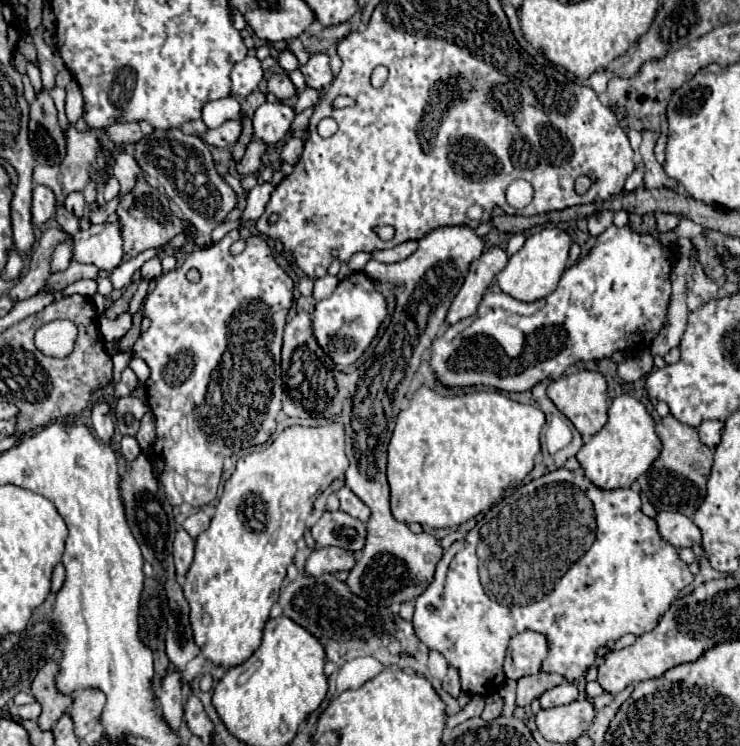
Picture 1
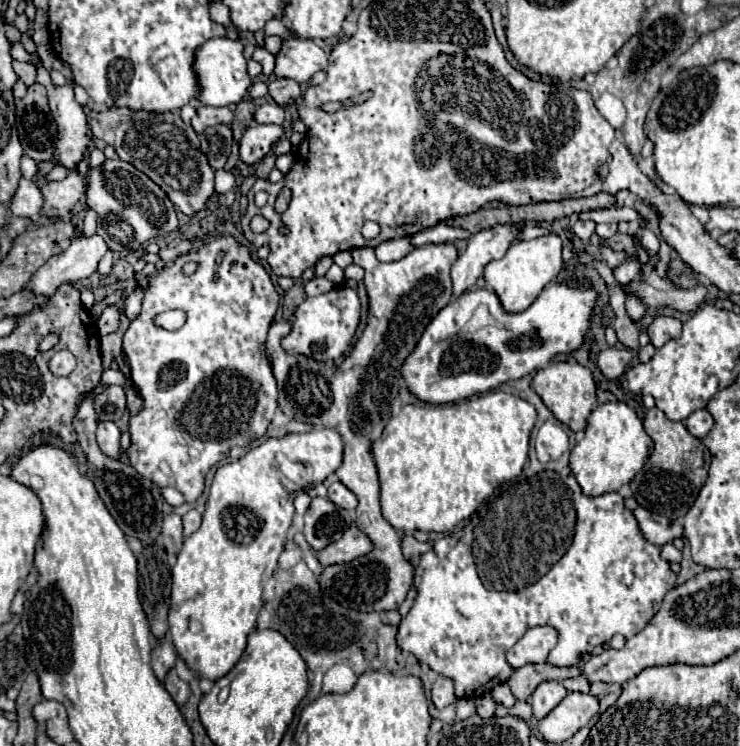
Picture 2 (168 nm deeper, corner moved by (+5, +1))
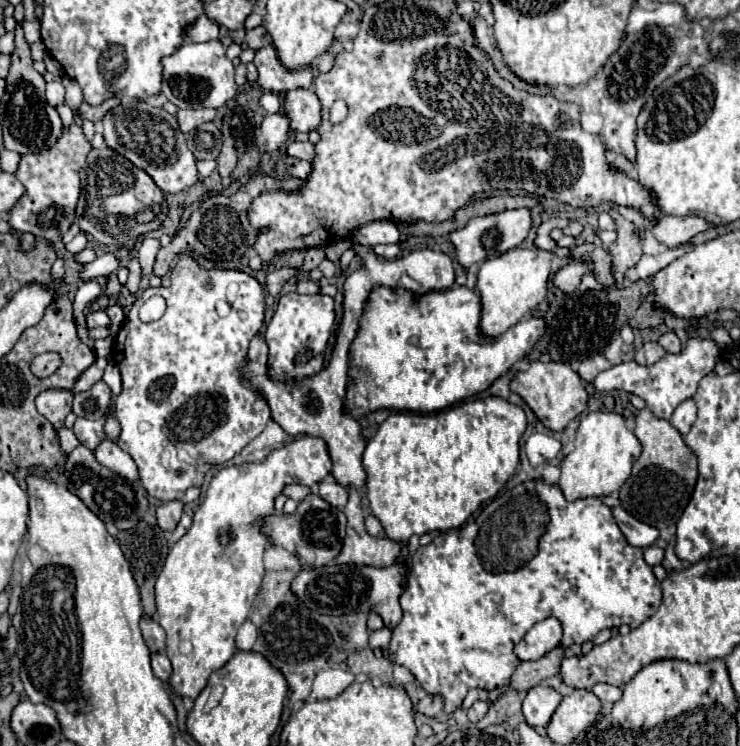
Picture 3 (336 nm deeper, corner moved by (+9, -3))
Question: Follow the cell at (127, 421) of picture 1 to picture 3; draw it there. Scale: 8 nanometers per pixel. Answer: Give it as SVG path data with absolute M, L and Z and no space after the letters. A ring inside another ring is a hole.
M103 380L93 384L89 390L75 394L73 398L73 414L91 420L101 418L109 406L111 406L111 390Z

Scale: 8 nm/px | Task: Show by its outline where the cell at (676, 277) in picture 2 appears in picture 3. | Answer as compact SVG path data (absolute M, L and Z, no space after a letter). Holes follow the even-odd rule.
M649 280L633 282L627 288L609 286L607 290L589 290L575 294L567 294L551 286L547 302L549 308L545 312L535 310L535 316L541 316L545 320L545 336L539 340L541 352L555 362L575 364L591 354L603 352L603 348L613 340L615 334L621 332L625 324L631 328L655 328L663 322L663 312L655 310L653 306L655 294L651 292Z

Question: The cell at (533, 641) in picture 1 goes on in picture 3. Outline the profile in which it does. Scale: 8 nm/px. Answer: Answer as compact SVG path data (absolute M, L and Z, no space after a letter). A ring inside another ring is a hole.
M553 616L537 622L527 636L515 646L515 654L519 660L539 660L541 656L545 656L547 652L551 652L551 648L559 646L561 642L561 622Z

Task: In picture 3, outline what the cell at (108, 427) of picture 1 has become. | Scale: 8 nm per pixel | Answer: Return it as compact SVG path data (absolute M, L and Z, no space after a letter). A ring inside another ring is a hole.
M109 440L101 442L101 446L95 450L95 458L101 466L109 468L117 476L123 476L127 480L137 480L139 478L133 458L127 452L123 452L115 442L109 442Z

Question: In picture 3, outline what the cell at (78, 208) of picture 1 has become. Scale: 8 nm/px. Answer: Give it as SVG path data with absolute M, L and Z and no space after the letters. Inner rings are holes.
M75 122L63 130L59 140L43 154L21 154L19 168L15 172L17 180L25 186L25 194L9 210L9 226L15 232L31 232L47 242L59 242L75 220L75 206L79 200L79 170L85 164L87 152L91 150L81 126Z

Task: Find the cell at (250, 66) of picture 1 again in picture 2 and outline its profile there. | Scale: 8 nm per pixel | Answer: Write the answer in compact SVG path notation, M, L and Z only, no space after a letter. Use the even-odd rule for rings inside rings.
M229 38L207 40L203 48L195 54L195 72L201 82L199 100L207 106L235 106L243 100L245 92L251 88L253 80L247 74L247 60L243 56L243 44Z

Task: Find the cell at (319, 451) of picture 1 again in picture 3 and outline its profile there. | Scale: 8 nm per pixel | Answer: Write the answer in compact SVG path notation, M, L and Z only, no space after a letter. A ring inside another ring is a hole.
M301 436L279 450L273 450L261 464L227 466L211 480L205 500L193 514L191 528L181 540L171 546L155 582L157 618L167 632L165 650L173 666L169 686L175 696L197 698L197 694L205 688L209 674L227 664L227 660L235 654L235 634L247 620L247 614L265 574L263 552L269 540L261 534L261 524L263 516L267 516L267 496L275 498L281 492L283 484L319 484L329 472L331 460L325 442L315 436Z

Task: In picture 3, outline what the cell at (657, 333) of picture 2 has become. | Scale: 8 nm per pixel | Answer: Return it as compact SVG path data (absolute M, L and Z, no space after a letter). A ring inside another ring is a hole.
M667 332L665 336L661 336L659 344L661 344L667 352L671 352L671 354L677 354L677 352L681 350L681 342L679 342L679 338L677 338L675 332Z

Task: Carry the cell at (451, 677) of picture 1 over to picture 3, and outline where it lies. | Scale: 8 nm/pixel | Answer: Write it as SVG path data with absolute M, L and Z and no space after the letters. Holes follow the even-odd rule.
M427 694L423 700L419 700L417 710L419 710L421 714L425 714L425 716L435 718L435 716L439 716L439 714L443 712L443 698L441 698L441 696L431 696L431 694Z

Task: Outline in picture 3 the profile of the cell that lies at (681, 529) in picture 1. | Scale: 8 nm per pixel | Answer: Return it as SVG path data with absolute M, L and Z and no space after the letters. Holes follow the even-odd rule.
M613 506L611 514L613 514L613 520L617 522L619 530L623 532L623 536L627 538L627 542L631 546L647 548L657 540L657 536L659 536L657 528L651 528L647 524L639 524L639 520L635 520L633 516L627 516L627 512L623 512L621 506Z

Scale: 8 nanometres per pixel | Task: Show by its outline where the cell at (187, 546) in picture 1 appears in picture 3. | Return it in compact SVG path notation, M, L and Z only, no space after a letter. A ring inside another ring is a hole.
M171 500L171 502L165 502L157 508L157 524L163 528L163 530L173 530L179 522L183 514L183 502L181 500Z

